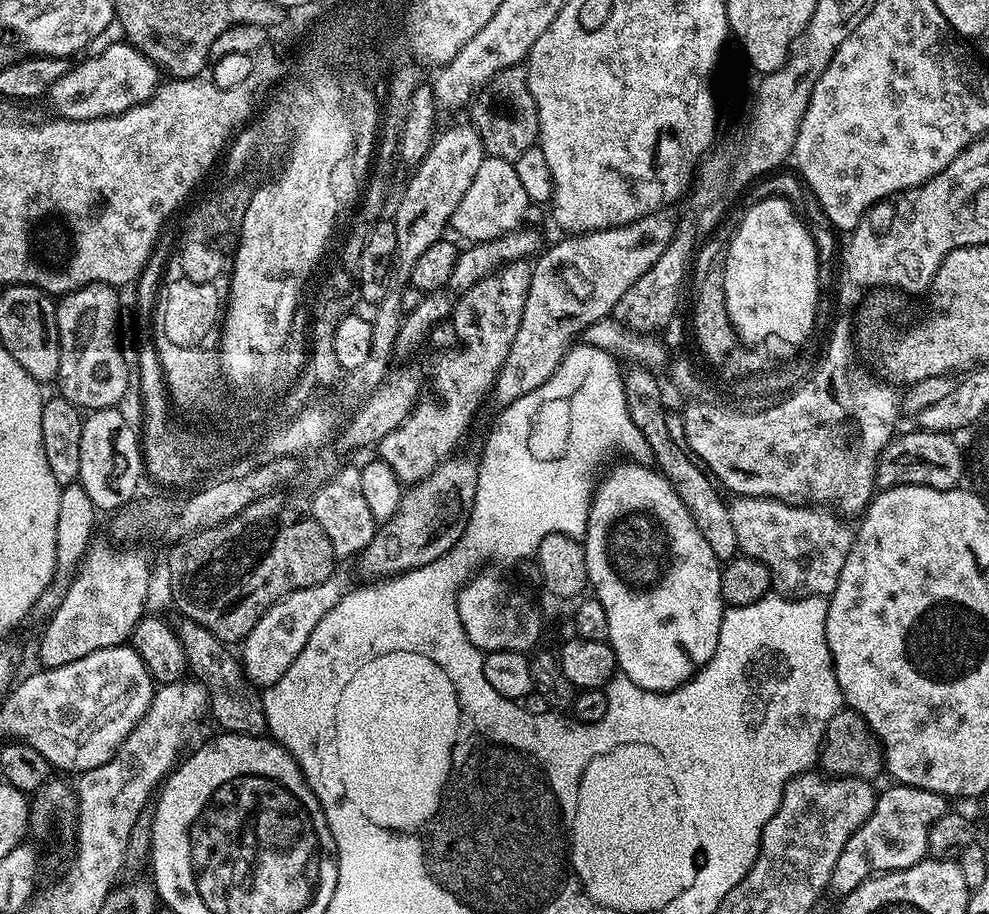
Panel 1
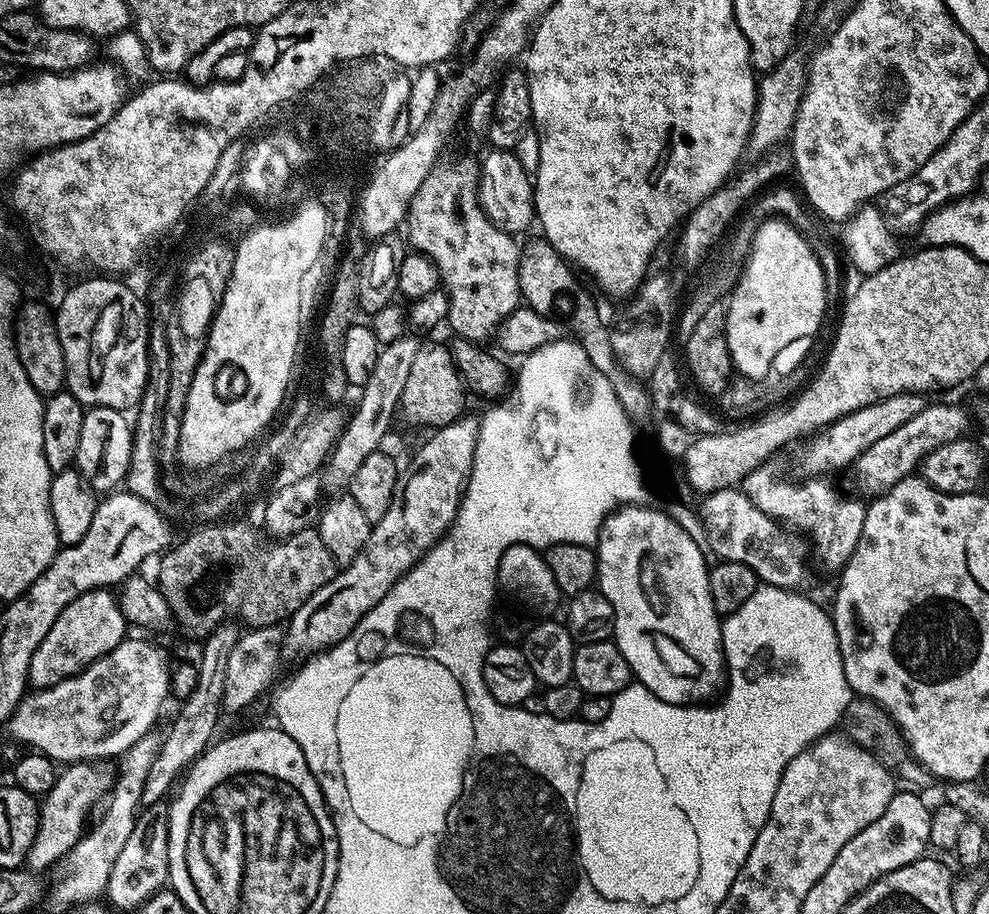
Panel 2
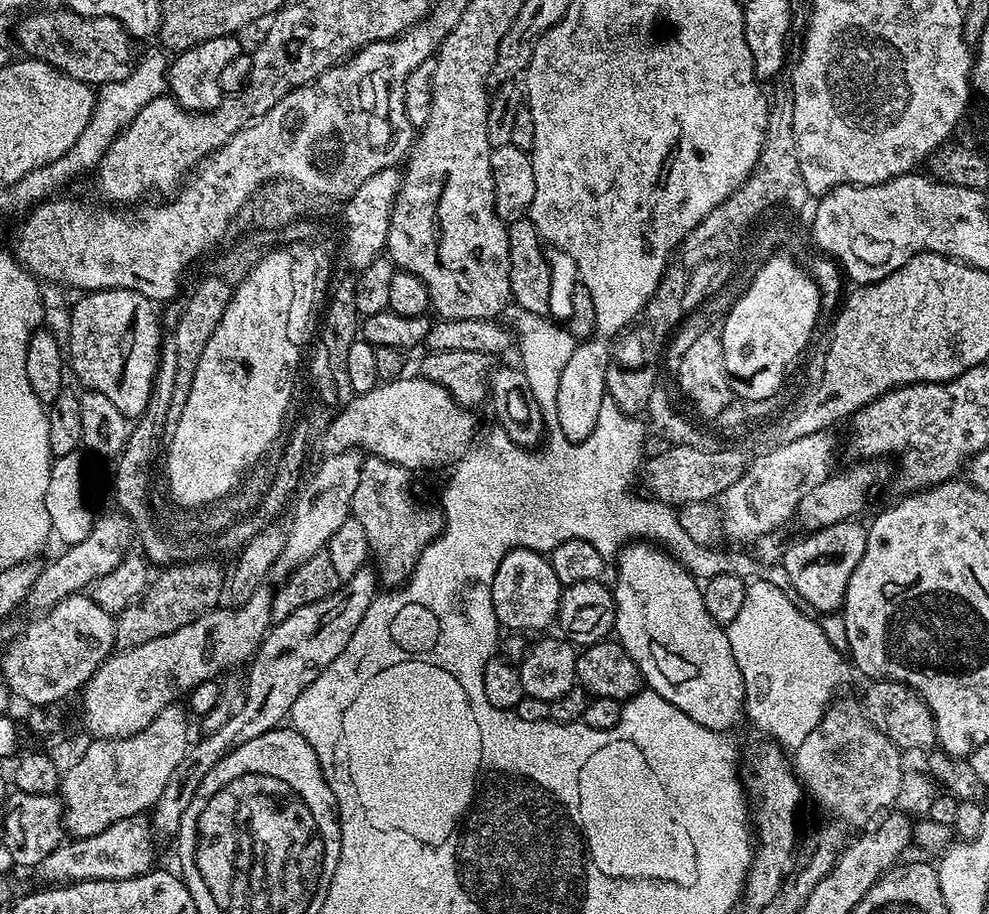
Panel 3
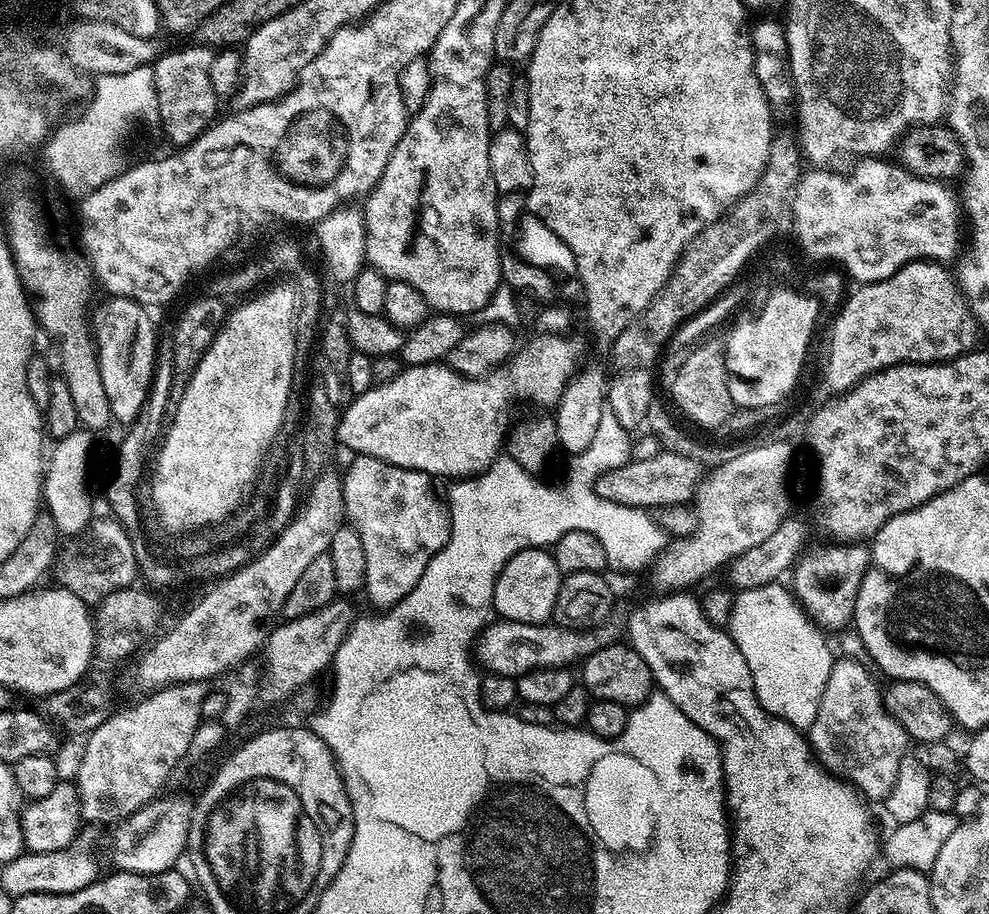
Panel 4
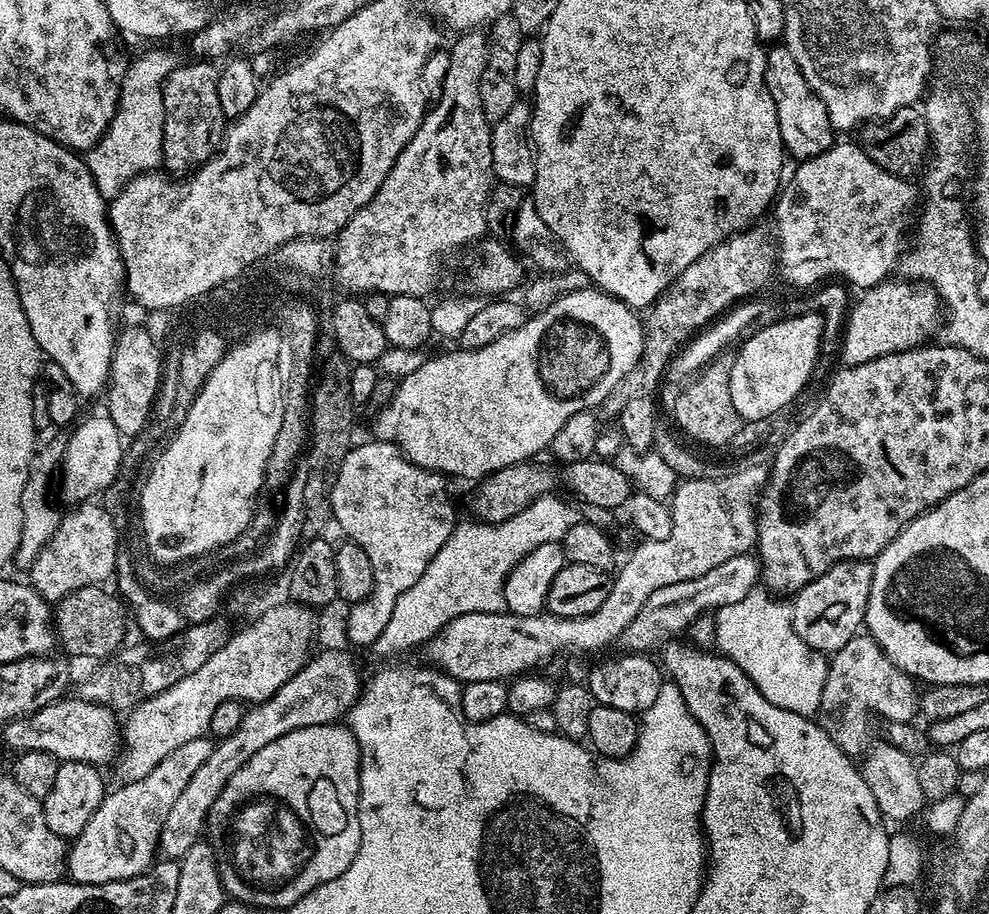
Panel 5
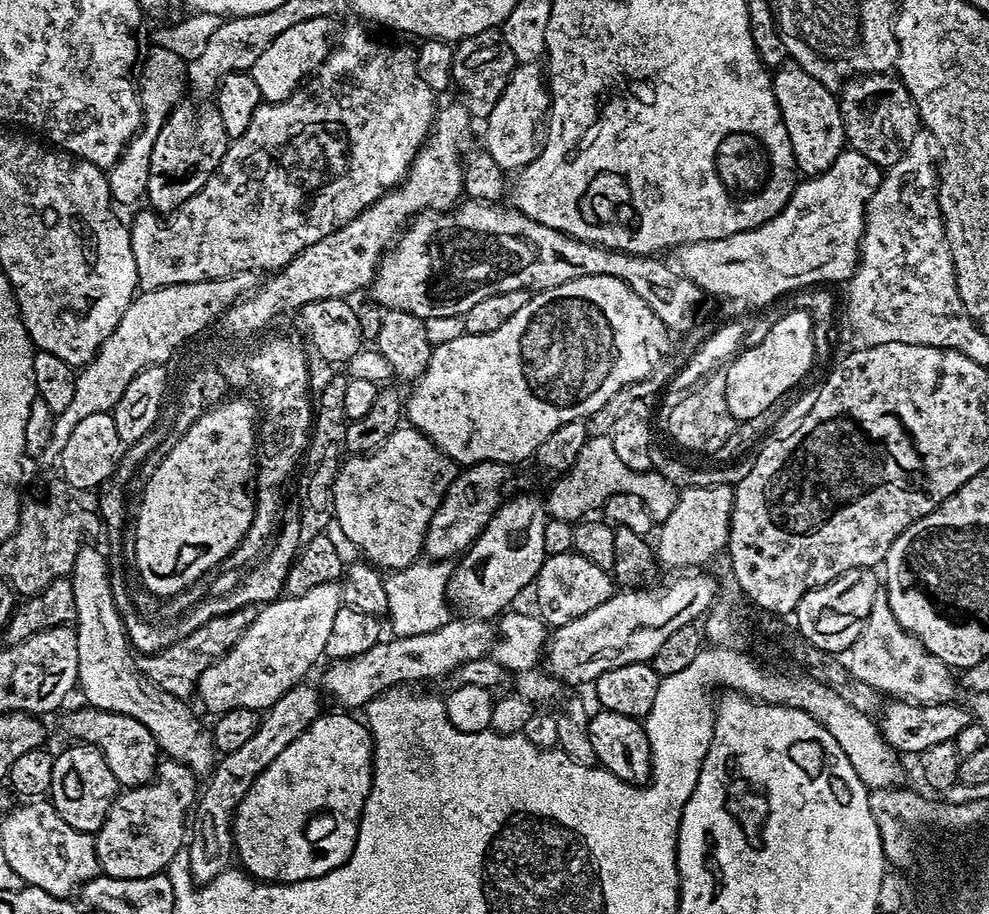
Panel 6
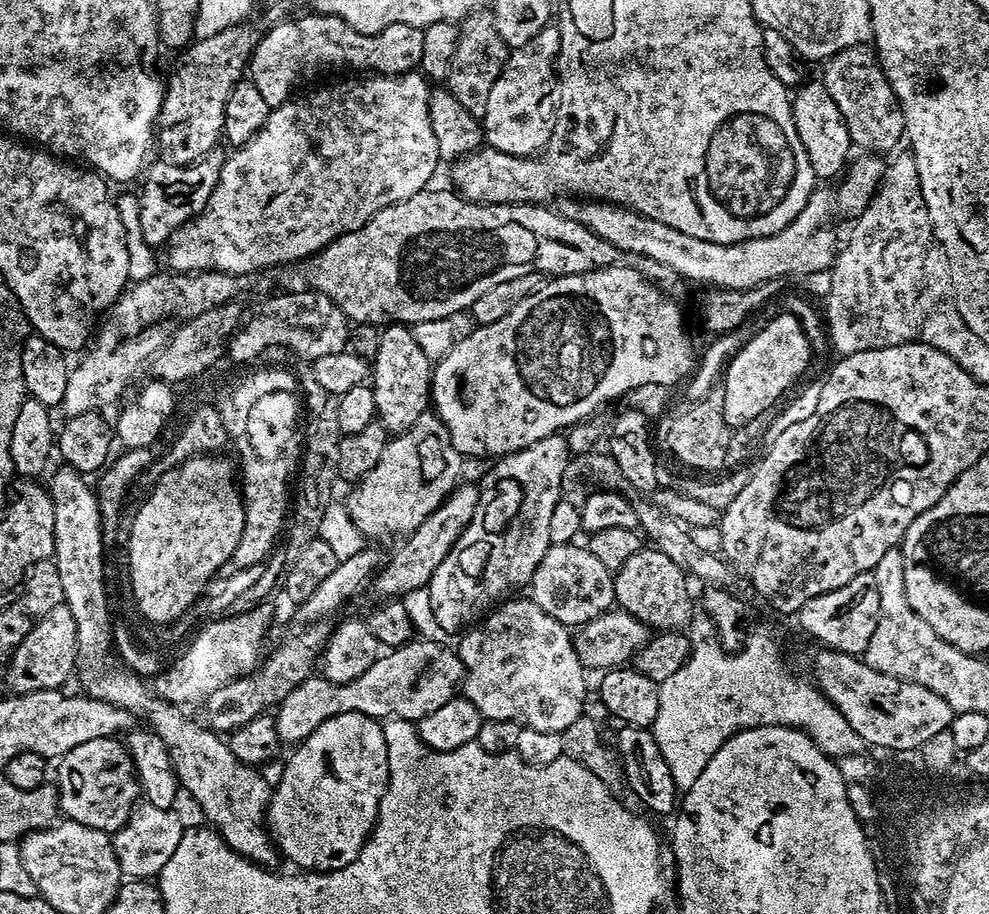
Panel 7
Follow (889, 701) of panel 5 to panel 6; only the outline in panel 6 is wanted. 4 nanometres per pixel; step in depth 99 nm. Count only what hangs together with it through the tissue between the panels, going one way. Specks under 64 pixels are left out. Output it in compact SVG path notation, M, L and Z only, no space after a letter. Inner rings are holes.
M883 594L877 595L862 634L858 634L858 638L842 656L853 679L866 682L892 700L905 700L907 704L947 704L953 699L953 669L934 658L934 654L924 649L917 636L896 621L888 605L888 597Z

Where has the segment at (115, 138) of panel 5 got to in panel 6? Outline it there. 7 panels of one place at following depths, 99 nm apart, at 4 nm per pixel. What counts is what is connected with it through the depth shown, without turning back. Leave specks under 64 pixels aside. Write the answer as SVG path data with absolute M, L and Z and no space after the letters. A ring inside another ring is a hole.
M153 46L147 49L142 60L142 71L138 76L140 110L144 118L140 122L140 129L136 131L132 141L125 146L123 154L113 168L109 169L107 175L111 196L117 205L130 206L143 199L146 194L146 183L149 182L151 153L154 150L154 142L158 138L158 130L162 130L166 118L176 109L176 105L185 99L184 88L186 92L188 87L187 60L183 60L173 51Z

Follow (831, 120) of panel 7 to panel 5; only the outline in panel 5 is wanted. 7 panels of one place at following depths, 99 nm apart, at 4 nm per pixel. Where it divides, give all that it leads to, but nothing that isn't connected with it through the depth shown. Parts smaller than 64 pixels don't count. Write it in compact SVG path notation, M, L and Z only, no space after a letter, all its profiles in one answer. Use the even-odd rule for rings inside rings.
M777 42L767 49L764 81L770 90L770 98L774 98L774 110L778 118L778 130L782 134L784 151L791 159L793 156L793 161L809 160L832 147L834 129L830 114L826 114L822 98L818 98L810 82L806 82L802 70L798 70L798 62L794 62L794 54L790 54L787 44Z

